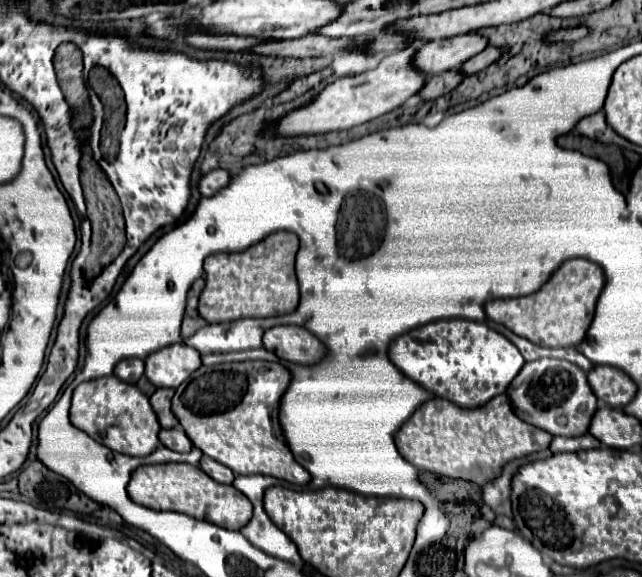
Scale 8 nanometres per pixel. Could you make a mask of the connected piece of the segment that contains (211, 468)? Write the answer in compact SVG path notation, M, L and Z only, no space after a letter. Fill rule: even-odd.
M202 456L200 458L200 468L210 476L214 478L216 482L222 482L222 484L232 484L234 480L234 472L230 468L226 468L224 464L218 464L216 460L208 458L208 456Z

